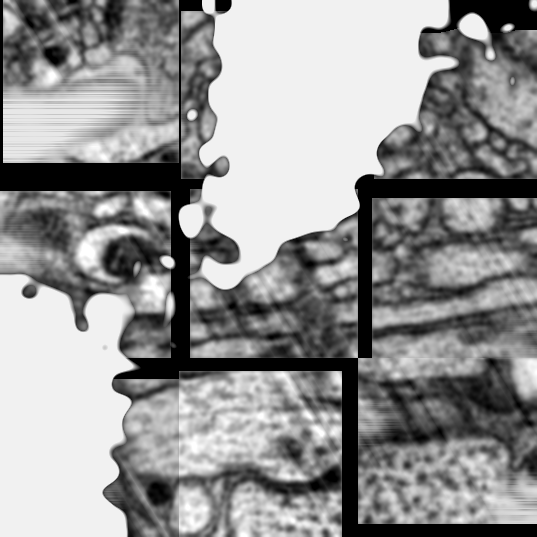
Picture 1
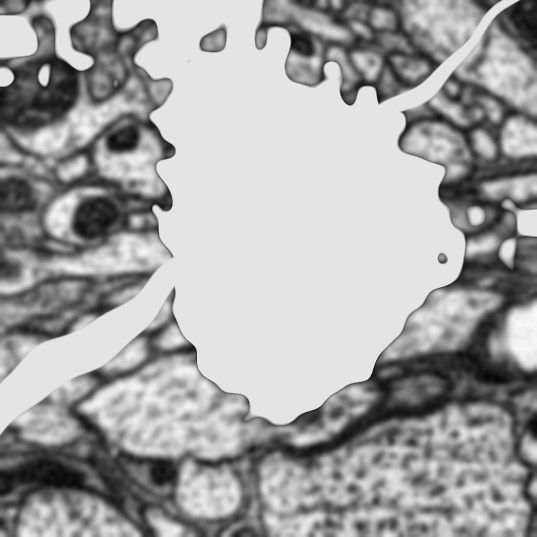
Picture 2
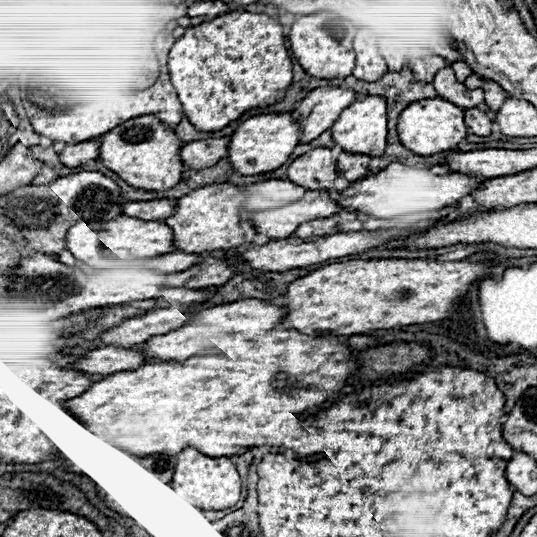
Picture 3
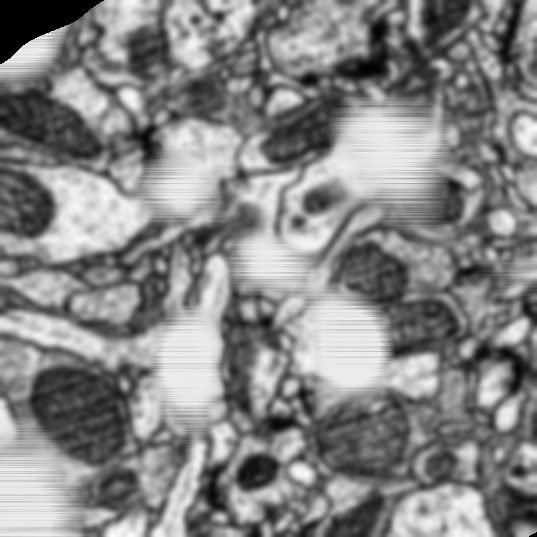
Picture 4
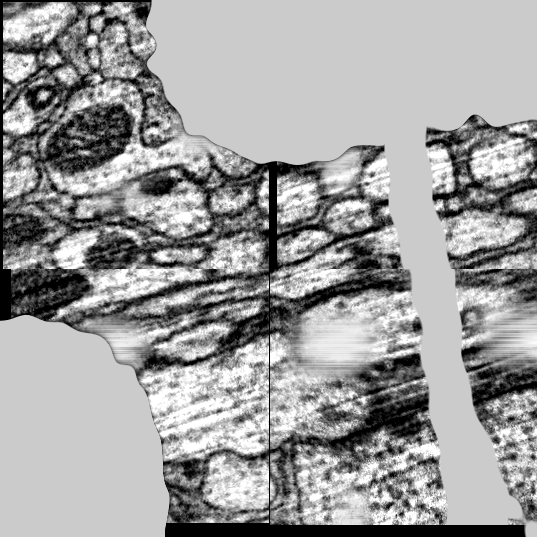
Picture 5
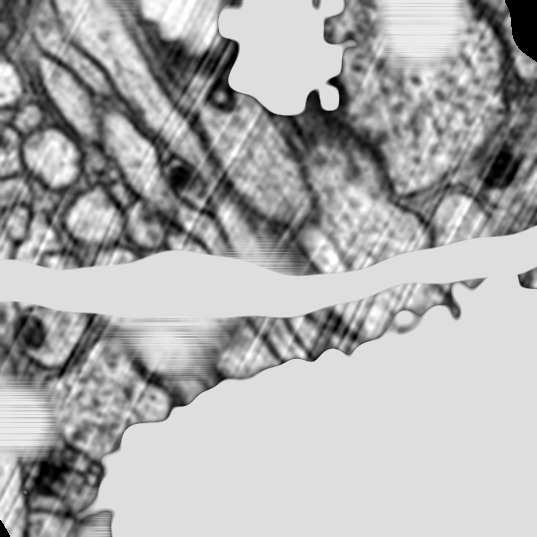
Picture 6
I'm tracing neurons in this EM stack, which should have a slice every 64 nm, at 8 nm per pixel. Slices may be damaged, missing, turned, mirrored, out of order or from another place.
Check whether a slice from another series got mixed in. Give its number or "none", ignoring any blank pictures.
4

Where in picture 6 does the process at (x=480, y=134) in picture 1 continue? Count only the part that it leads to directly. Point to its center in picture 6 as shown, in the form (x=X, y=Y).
(x=6, y=193)

